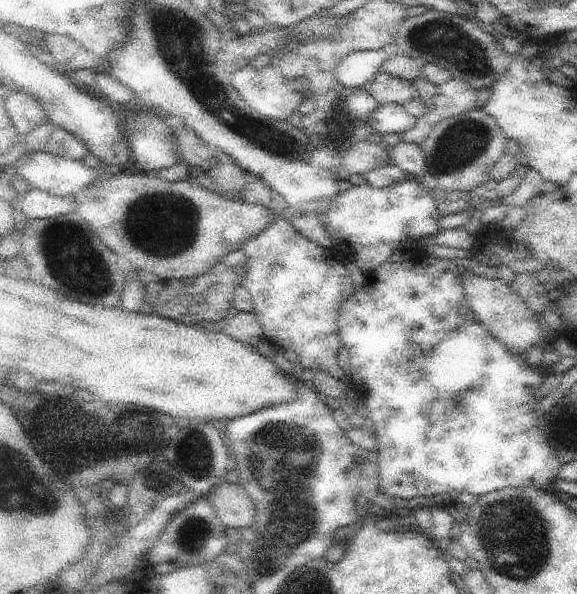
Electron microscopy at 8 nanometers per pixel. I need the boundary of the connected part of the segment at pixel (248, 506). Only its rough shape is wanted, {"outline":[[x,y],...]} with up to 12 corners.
{"outline":[[225,480],[206,497],[227,529],[249,528],[256,506]]}

